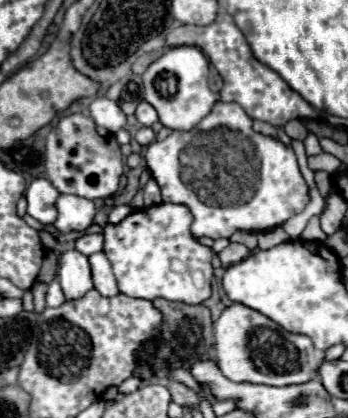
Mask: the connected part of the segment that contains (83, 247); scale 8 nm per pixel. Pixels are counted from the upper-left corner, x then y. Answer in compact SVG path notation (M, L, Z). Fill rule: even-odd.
M92 233L92 235L82 235L76 239L76 249L78 251L86 251L86 255L102 251L102 233Z

